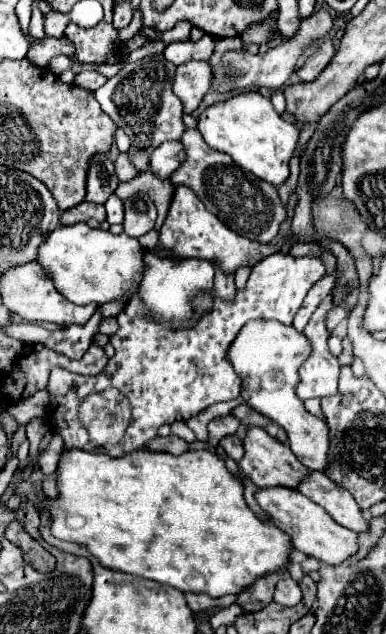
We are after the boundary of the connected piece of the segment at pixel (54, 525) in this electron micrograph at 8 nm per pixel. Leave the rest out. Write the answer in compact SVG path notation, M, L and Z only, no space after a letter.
M73 447L73 449L63 449L61 451L55 473L57 473L57 497L41 495L41 499L37 501L37 503L41 503L41 511L51 521L51 533L57 539L85 545L91 551L91 555L95 555L99 559L99 563L103 563L103 567L111 567L115 571L125 571L125 573L131 573L131 575L137 575L137 577L143 577L143 579L159 581L159 583L171 585L171 587L175 587L179 591L191 591L191 593L205 593L209 597L221 597L221 595L227 595L227 593L239 593L241 589L251 585L257 577L263 577L267 573L279 571L289 561L289 547L291 547L289 535L283 533L273 523L271 525L261 523L253 515L253 511L247 507L247 503L243 499L241 481L237 481L227 471L225 461L221 461L209 449L185 451L183 455L171 455L171 453L161 453L161 451L137 449L137 451L131 451L131 453L123 455L123 457L109 457L107 453L87 453L87 451L79 451L79 449Z

